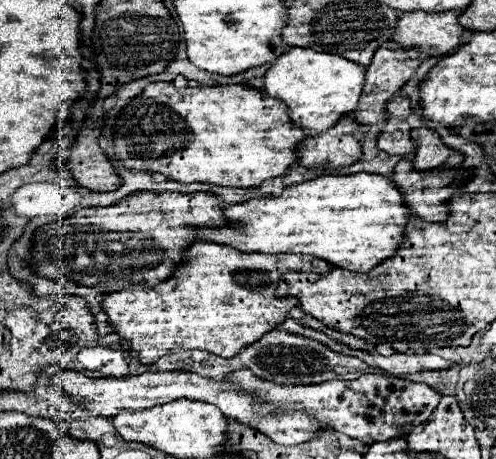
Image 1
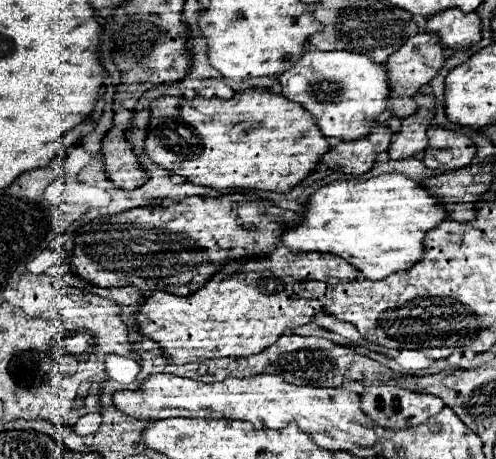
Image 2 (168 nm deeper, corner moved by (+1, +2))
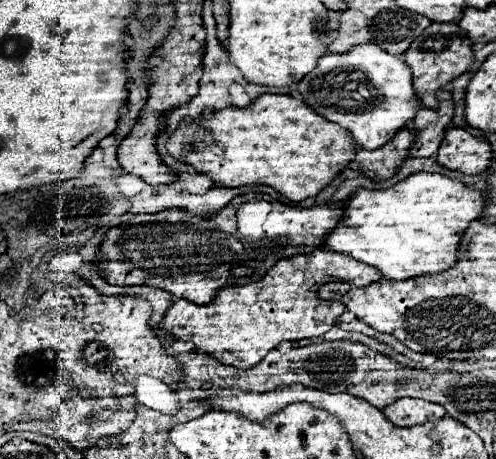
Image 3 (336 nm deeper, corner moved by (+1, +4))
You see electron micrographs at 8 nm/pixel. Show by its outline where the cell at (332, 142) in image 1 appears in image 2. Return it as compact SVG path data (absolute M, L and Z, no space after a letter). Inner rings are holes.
M382 124L362 140L340 142L338 146L334 146L330 152L324 154L322 166L334 172L344 172L354 176L366 174L372 170L378 154L388 150L390 138L392 138L392 130L386 124Z

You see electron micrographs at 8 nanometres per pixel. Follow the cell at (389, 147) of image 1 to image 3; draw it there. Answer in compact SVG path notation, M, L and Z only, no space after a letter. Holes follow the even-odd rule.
M440 110L432 112L420 112L414 118L414 132L416 132L416 140L408 150L408 158L428 158L432 154L436 154L442 138L444 138L444 130L450 126L450 112Z

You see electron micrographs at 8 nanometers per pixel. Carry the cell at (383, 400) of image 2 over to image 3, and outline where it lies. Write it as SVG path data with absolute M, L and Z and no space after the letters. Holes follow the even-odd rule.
M400 398L394 404L382 408L382 414L396 426L414 426L428 420L440 420L446 410L440 404L424 402L420 398Z

